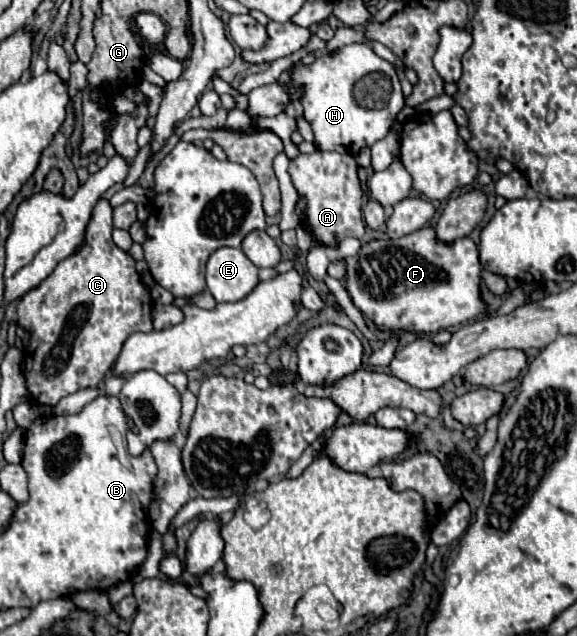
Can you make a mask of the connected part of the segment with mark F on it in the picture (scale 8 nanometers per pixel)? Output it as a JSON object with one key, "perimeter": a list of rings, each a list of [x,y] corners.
{"perimeter":[[[424,226],[398,240],[390,240],[390,238],[368,240],[360,246],[356,256],[344,258],[344,264],[346,264],[344,288],[352,304],[366,318],[370,318],[380,332],[388,332],[388,334],[416,332],[420,336],[430,336],[450,326],[474,322],[474,318],[478,318],[484,312],[484,304],[480,300],[482,264],[478,258],[478,246],[470,236],[452,242],[442,242],[436,238],[434,226]]]}

